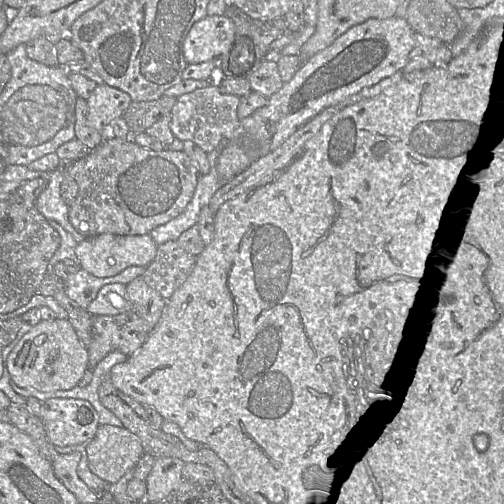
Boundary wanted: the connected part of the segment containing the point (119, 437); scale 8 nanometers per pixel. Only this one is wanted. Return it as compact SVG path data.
M99 425L86 451L90 471L109 484L118 482L144 454L135 434L113 425Z

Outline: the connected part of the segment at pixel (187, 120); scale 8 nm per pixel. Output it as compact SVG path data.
M217 85L198 88L177 98L171 110L170 129L177 139L192 141L206 153L211 152L219 144L240 136L239 102L240 97L221 93Z

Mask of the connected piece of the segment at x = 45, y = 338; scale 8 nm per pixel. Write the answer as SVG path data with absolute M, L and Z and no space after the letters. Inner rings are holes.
M68 319L41 320L21 338L6 363L11 380L20 388L33 388L40 392L70 390L79 384L88 368L88 352Z

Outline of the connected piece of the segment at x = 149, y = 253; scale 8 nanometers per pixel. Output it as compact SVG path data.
M110 233L86 237L75 247L75 254L82 268L90 274L105 278L115 276L129 266L147 267L155 258L157 244L150 234L115 235Z

